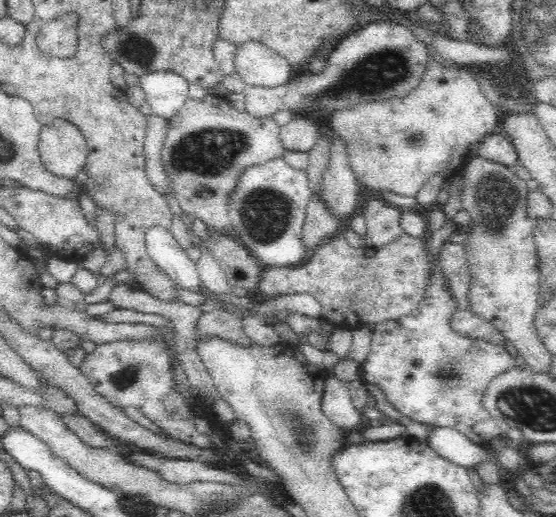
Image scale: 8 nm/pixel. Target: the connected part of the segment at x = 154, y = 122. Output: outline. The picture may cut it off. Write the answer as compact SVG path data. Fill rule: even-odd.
M146 116L146 170L148 170L148 180L152 186L164 196L172 194L172 182L164 174L162 168L162 146L168 130L168 120L160 116Z

